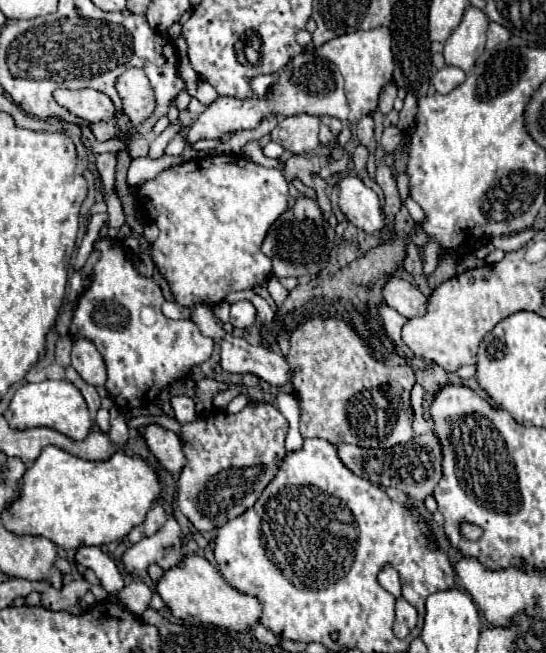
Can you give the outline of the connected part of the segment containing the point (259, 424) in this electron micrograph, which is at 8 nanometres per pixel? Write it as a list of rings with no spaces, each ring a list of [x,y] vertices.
[[[174,396],[170,402],[178,422],[182,424],[182,444],[184,454],[188,458],[188,464],[186,468],[182,468],[178,480],[178,508],[188,516],[188,520],[198,532],[210,532],[214,528],[220,528],[228,520],[244,514],[248,508],[252,508],[258,496],[262,494],[264,486],[276,476],[278,464],[286,456],[284,438],[288,434],[288,420],[272,404],[246,406],[238,414],[228,414],[220,410],[214,412],[214,416],[200,418],[196,414],[194,400],[190,396]]]

